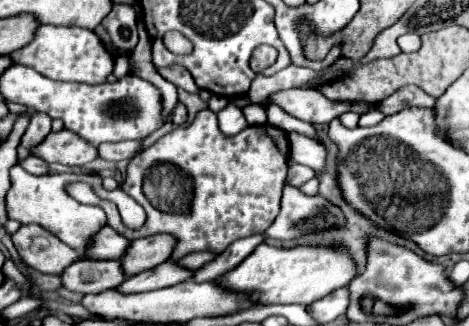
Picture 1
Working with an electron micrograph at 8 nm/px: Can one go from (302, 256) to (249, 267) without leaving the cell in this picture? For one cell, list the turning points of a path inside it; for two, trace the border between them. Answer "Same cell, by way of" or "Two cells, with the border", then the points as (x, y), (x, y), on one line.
Same cell, by way of (275, 256)

